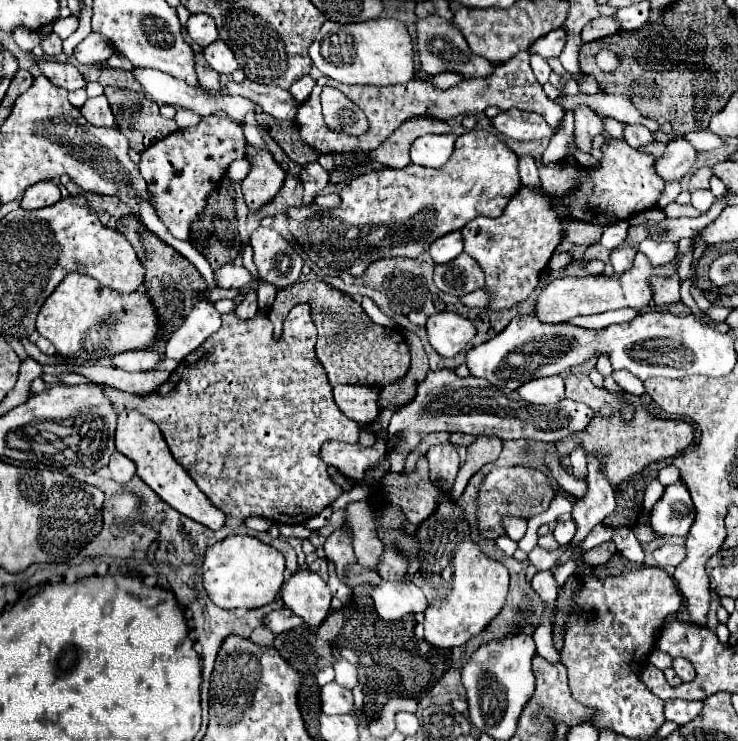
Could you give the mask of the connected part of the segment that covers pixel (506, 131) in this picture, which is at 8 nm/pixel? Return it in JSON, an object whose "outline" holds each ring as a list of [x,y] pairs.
{"outline":[[[509,109],[501,111],[497,117],[489,119],[491,127],[495,127],[505,137],[511,137],[515,141],[531,141],[531,139],[551,139],[555,135],[555,129],[537,113]]]}

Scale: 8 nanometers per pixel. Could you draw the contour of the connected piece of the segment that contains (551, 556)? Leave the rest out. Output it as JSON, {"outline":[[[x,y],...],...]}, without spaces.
{"outline":[[[539,545],[529,553],[529,563],[535,565],[539,571],[545,571],[545,569],[551,569],[555,559],[561,555],[563,551],[555,551],[555,553],[549,553],[545,549],[541,549]]]}

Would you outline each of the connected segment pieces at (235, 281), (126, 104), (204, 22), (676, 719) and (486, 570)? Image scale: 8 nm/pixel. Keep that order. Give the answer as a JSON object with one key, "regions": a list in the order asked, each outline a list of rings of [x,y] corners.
{"regions":[[[[231,263],[213,269],[213,275],[218,287],[223,289],[242,289],[253,283],[253,279],[245,267],[235,267]]],[[[111,87],[105,95],[111,103],[119,131],[129,139],[133,151],[141,153],[155,141],[177,131],[177,123],[163,119],[157,103],[147,99],[143,93]]],[[[197,13],[197,15],[189,15],[189,21],[187,21],[187,33],[189,37],[207,47],[211,45],[213,41],[217,41],[217,29],[215,29],[215,23],[209,15],[205,13]]],[[[671,699],[665,703],[665,719],[673,721],[677,725],[685,725],[693,721],[703,709],[703,701],[683,701],[683,699]]],[[[447,497],[441,501],[435,515],[419,525],[417,539],[421,545],[421,573],[423,593],[429,601],[425,609],[425,641],[437,649],[465,647],[469,639],[487,629],[487,625],[501,613],[507,591],[507,569],[479,553],[477,545],[469,539],[469,527],[461,515],[461,509]]]]}

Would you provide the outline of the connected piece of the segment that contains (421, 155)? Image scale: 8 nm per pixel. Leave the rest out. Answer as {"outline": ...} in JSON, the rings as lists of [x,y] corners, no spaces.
{"outline":[[[445,133],[445,135],[423,135],[413,141],[411,145],[411,161],[415,165],[423,167],[441,167],[447,163],[447,159],[453,153],[453,143],[457,135]]]}

